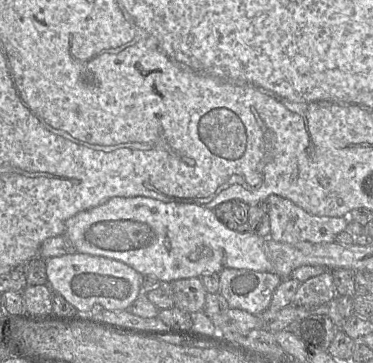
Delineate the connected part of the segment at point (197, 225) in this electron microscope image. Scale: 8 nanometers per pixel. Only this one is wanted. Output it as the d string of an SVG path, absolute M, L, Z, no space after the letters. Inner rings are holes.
M146 196L113 197L106 203L81 211L66 221L64 234L76 252L119 260L143 276L151 275L162 282L202 277L224 269L271 271L265 252L265 239L252 231L238 232L221 222L212 209L197 204L163 202Z

